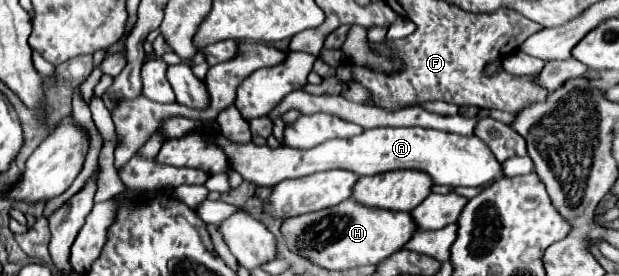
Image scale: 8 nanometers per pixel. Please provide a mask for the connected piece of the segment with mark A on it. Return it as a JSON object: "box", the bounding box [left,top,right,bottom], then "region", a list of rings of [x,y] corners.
{"box":[215,128,501,188],"region":[[[371,128],[353,138],[327,140],[311,150],[295,150],[289,146],[271,150],[269,146],[255,146],[253,142],[233,144],[223,136],[215,142],[225,150],[233,170],[237,170],[245,180],[267,188],[285,178],[299,178],[325,170],[349,170],[359,176],[375,176],[391,170],[421,170],[427,172],[435,184],[483,186],[501,170],[493,152],[481,144],[477,136],[459,136],[429,128]]]}

